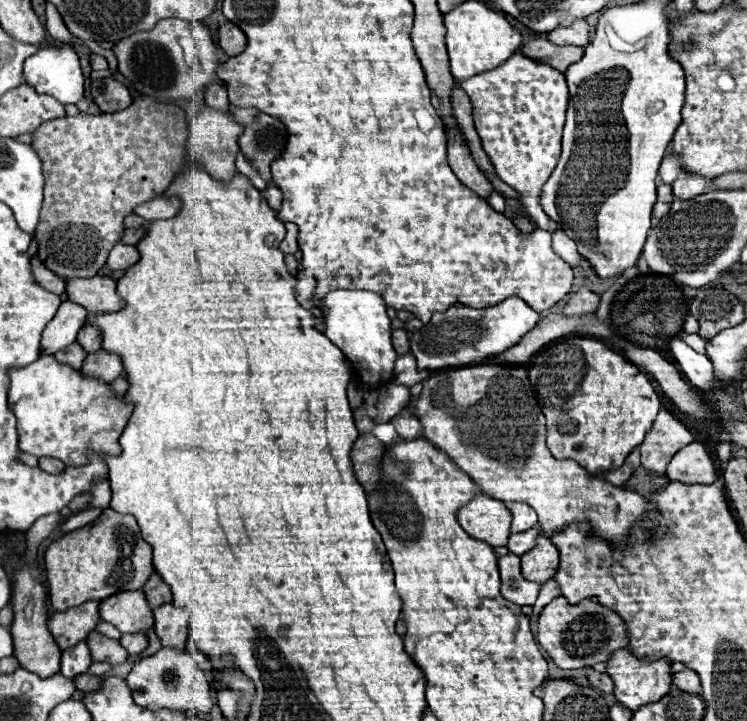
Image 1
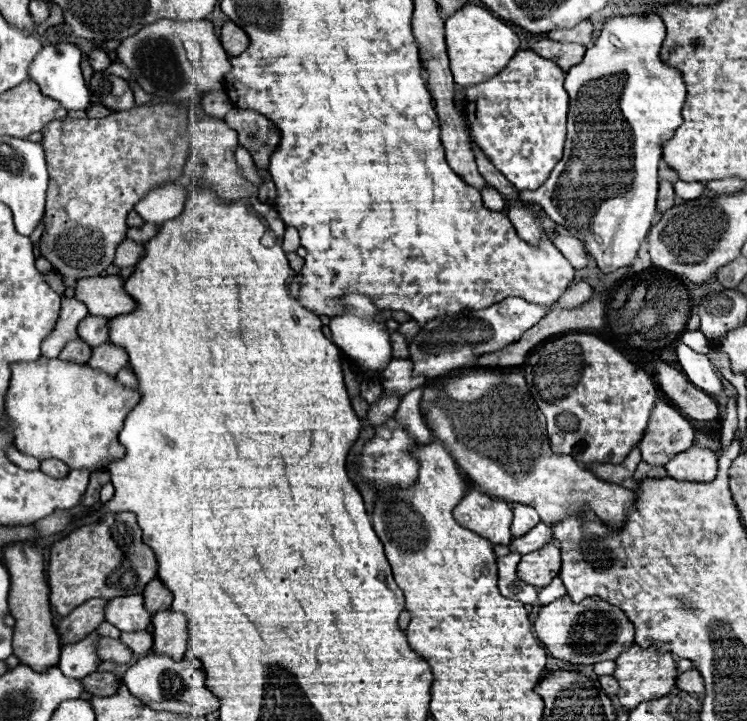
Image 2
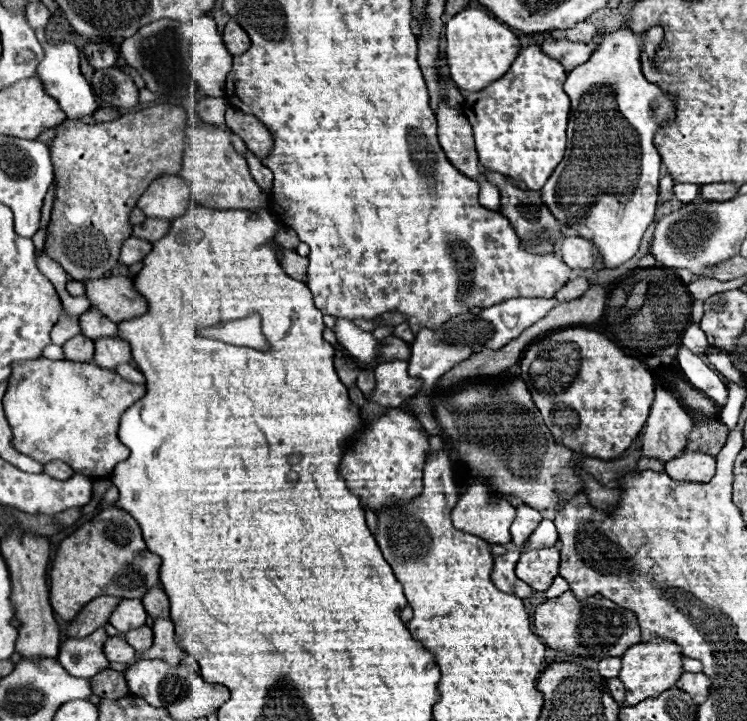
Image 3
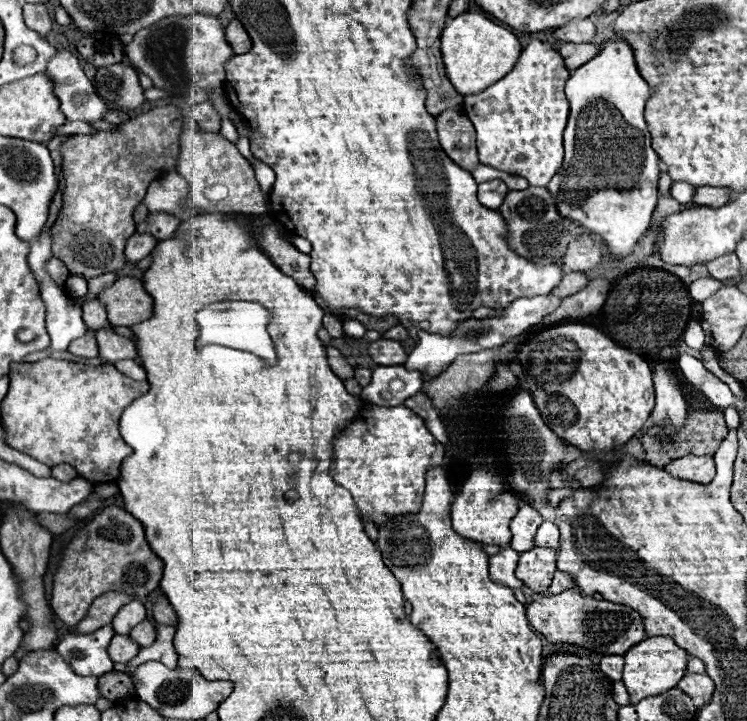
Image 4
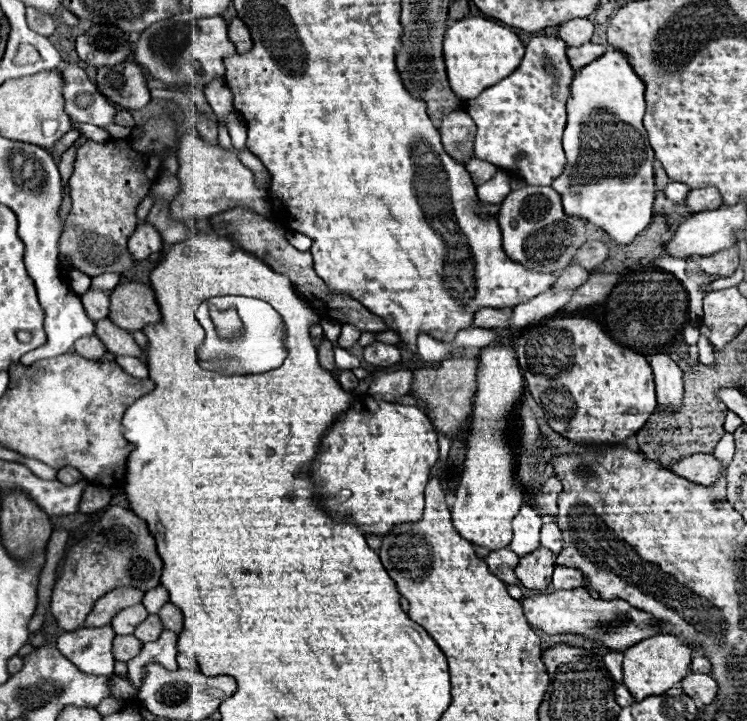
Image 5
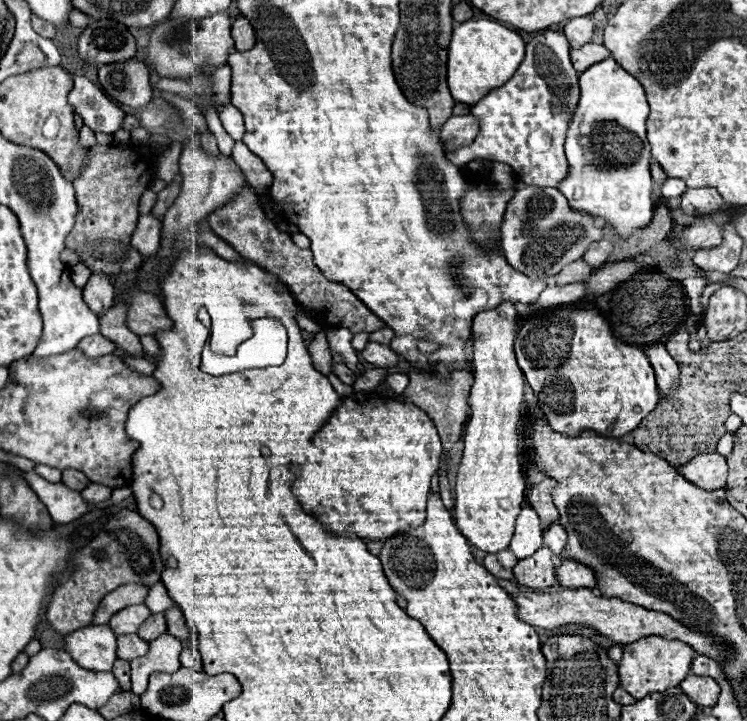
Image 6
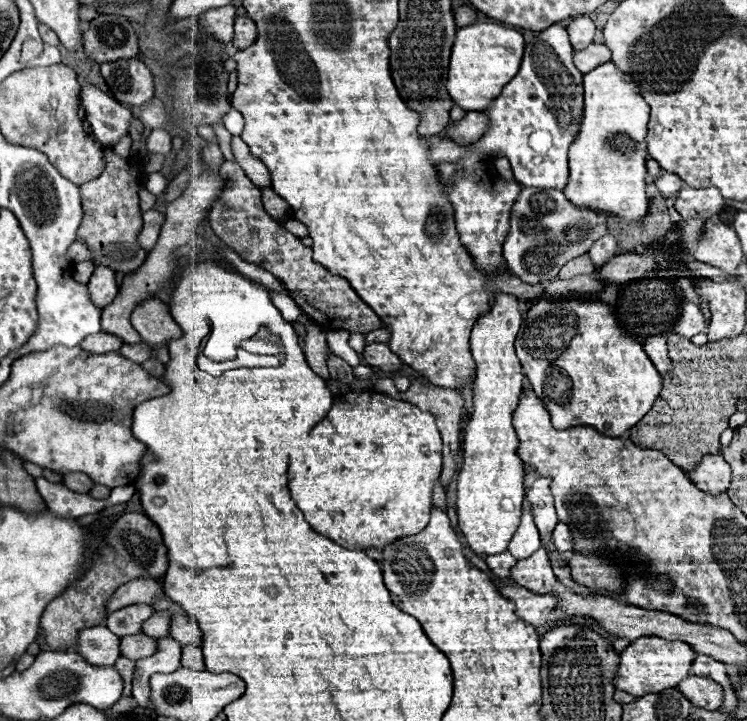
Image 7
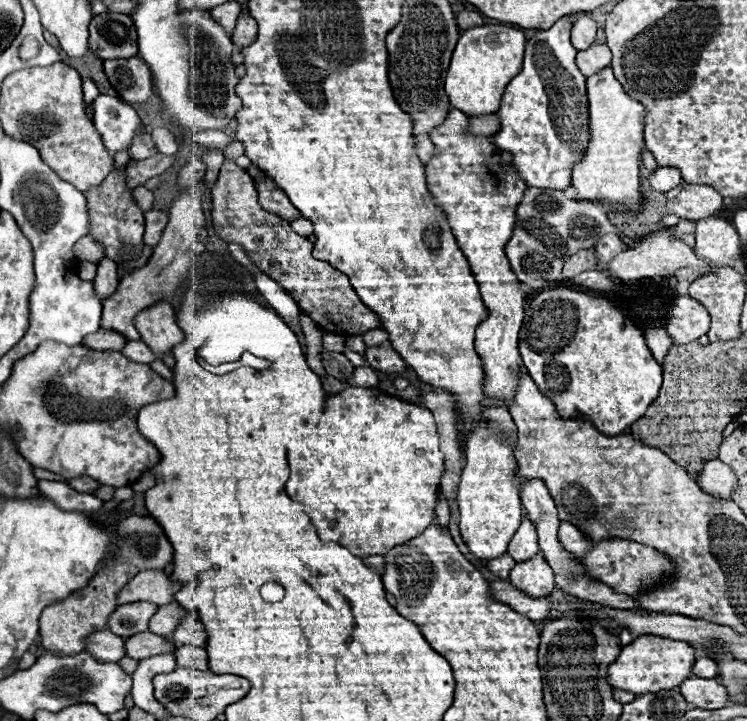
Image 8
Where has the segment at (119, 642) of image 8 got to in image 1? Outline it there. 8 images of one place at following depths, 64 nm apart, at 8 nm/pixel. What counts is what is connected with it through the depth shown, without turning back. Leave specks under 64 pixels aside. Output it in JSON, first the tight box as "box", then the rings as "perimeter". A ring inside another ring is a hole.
{"box":[62,642,92,678],"perimeter":[[[80,642],[78,646],[72,646],[70,650],[62,652],[62,676],[66,678],[74,678],[74,676],[80,676],[84,672],[88,672],[88,666],[92,664],[92,658],[90,658],[90,650],[86,646],[86,642]]]}

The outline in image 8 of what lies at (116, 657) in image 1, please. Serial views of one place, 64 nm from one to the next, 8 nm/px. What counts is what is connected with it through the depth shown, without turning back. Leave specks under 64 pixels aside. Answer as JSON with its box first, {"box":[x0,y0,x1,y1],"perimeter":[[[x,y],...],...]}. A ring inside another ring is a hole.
{"box":[124,632,174,660],"perimeter":[[[142,632],[124,640],[124,648],[126,648],[126,656],[134,660],[144,660],[144,658],[174,650],[174,644],[168,638],[158,638],[158,634]]]}

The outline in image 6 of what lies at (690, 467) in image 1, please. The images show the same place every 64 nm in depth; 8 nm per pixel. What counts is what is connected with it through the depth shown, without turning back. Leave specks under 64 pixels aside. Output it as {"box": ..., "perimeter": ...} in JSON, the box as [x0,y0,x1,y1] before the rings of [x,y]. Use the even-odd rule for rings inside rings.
{"box":[678,454,728,490],"perimeter":[[[698,454],[690,462],[678,468],[678,472],[692,484],[704,490],[718,490],[726,486],[728,466],[726,458],[720,454]]]}

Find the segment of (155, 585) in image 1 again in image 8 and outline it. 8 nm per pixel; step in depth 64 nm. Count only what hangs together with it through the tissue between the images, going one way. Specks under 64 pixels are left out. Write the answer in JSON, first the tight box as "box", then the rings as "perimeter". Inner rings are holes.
{"box":[172,614,206,648],"perimeter":[[[190,614],[190,618],[182,620],[172,634],[172,642],[176,644],[176,648],[182,648],[186,644],[206,646],[206,630],[204,630],[202,622],[198,620],[198,616]]]}

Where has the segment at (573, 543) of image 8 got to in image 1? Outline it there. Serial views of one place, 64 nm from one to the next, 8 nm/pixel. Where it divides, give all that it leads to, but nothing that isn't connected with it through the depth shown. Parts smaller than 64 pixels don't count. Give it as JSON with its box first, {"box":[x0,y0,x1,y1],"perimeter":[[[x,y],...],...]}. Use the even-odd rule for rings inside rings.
{"box":[508,526,542,556],"perimeter":[[[538,526],[536,528],[530,528],[526,532],[520,532],[520,534],[512,534],[510,540],[508,540],[508,550],[512,554],[518,554],[518,556],[526,554],[534,546],[534,538],[538,534],[542,534],[542,528],[538,528]]]}

